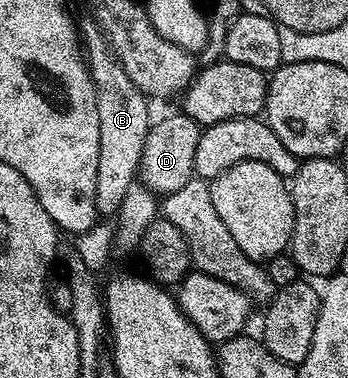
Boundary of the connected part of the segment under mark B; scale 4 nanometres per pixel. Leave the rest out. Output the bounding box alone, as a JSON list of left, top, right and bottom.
[80,18,152,217]

